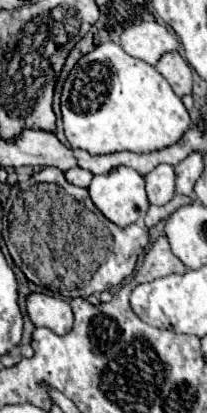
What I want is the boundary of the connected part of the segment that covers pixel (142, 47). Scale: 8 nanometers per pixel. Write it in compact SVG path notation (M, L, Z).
M139 22L123 30L121 46L129 56L141 58L155 66L165 52L177 50L177 38L159 22Z

